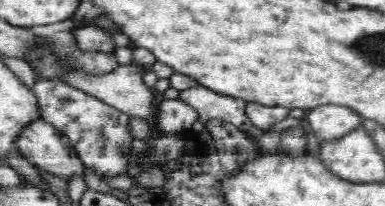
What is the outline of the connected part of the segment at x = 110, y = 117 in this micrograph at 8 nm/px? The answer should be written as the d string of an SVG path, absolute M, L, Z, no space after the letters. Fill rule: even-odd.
M36 76L31 89L39 104L39 116L67 135L82 164L92 169L96 175L124 175L128 170L128 151L130 141L128 118L126 112L107 104L104 100L68 85L61 78L43 78Z

